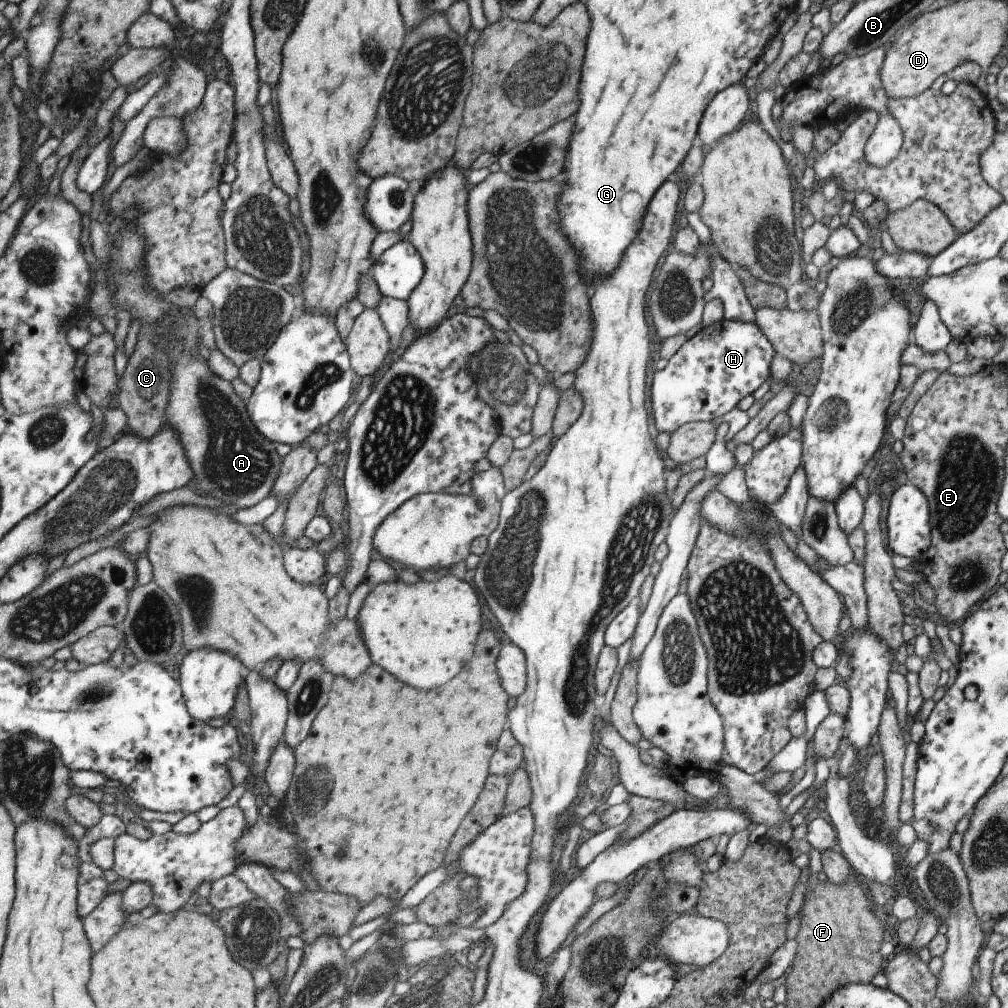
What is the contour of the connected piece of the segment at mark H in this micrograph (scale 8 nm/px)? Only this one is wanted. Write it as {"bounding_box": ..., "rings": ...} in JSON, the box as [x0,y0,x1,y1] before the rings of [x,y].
{"bounding_box":[649,319,774,435],"rings":[[[723,319],[718,323],[702,327],[680,346],[662,370],[654,370],[649,398],[651,398],[651,414],[657,431],[664,430],[669,435],[684,424],[693,421],[711,422],[725,416],[736,406],[738,400],[751,394],[764,380],[769,380],[770,360],[774,356],[774,348],[753,323]]]}

